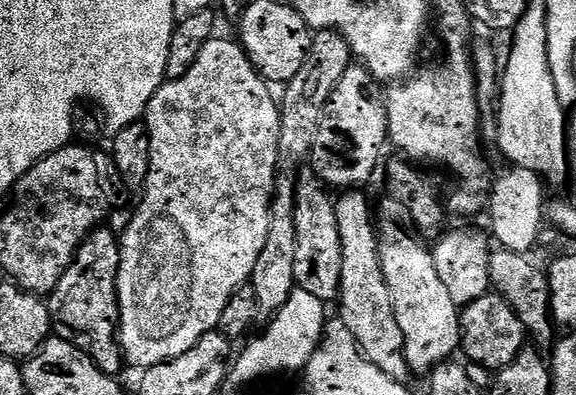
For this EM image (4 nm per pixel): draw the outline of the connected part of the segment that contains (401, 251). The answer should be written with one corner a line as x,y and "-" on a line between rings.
387,221
378,226
380,238
379,254
381,267
385,271
385,283
389,287
389,299
393,299
393,315
397,315
397,323
401,327
401,335
405,335
405,355
412,374
430,374
432,369
442,361
454,358
461,345
461,309
455,305
448,288
441,283
434,266
434,255
430,248
421,242
407,237
407,233
395,221

